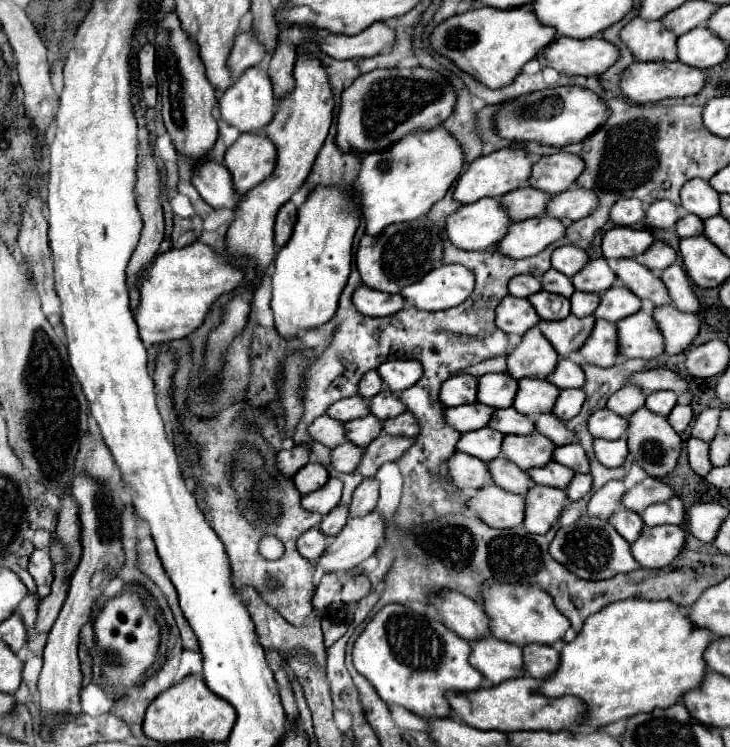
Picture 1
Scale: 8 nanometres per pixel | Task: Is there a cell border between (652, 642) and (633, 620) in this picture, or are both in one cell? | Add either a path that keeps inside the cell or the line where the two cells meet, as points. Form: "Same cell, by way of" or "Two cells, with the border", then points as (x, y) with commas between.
Same cell, by way of (644, 628)

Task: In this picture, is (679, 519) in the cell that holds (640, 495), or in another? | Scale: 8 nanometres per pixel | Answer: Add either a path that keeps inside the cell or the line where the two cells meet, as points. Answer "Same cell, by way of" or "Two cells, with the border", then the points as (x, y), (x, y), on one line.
Two cells, with the border (641, 515), (649, 506), (652, 506), (653, 504), (664, 504), (665, 502), (668, 502), (674, 495)

